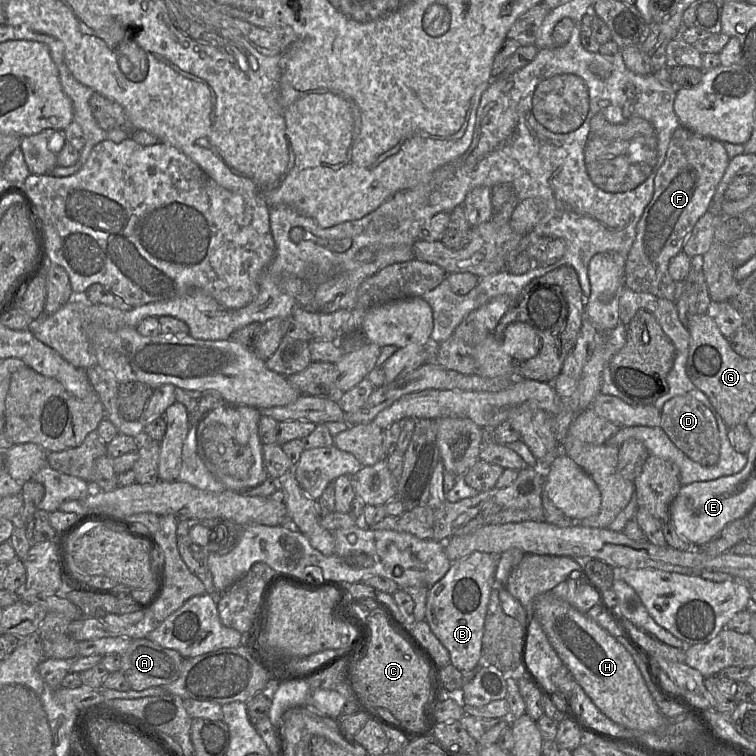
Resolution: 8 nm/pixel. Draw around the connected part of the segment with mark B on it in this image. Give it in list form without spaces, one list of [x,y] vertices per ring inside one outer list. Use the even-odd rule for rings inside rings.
[[[473,552],[453,562],[445,576],[428,591],[425,621],[449,651],[450,663],[464,674],[475,672],[483,662],[484,624],[499,556]]]

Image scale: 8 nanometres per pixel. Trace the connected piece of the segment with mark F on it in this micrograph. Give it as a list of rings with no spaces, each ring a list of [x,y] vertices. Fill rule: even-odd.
[[[680,125],[673,133],[666,157],[654,179],[654,193],[637,224],[636,237],[626,257],[624,285],[635,292],[650,293],[675,302],[675,282],[668,271],[670,260],[683,251],[693,259],[700,259],[709,249],[719,209],[712,207],[712,198],[728,166],[728,154],[722,142],[695,133]]]

